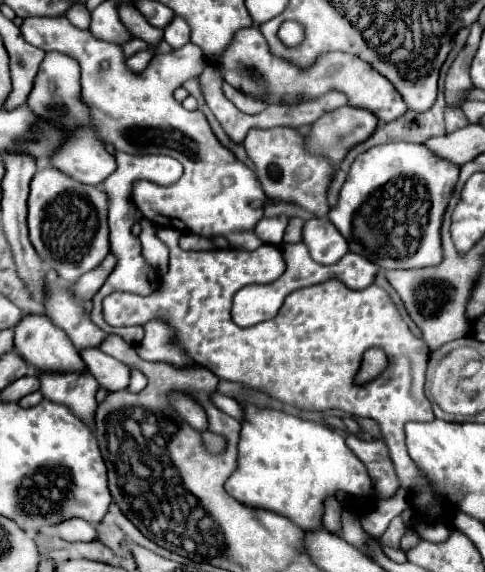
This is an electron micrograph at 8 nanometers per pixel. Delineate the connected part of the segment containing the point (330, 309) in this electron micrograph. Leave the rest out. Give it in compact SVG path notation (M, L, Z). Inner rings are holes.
M158 229L158 239L170 249L170 269L162 277L162 285L148 297L134 295L134 293L110 293L104 299L104 319L112 327L130 327L130 325L146 325L152 319L166 319L166 325L172 327L174 339L178 347L198 365L208 367L220 379L244 383L252 389L264 391L270 397L294 405L302 411L326 411L326 409L340 409L348 415L370 417L378 423L384 443L388 445L390 459L394 463L396 475L400 485L410 491L412 507L420 511L426 519L440 519L446 517L448 499L436 495L432 481L418 469L418 465L410 459L406 451L406 435L404 425L410 421L434 421L434 413L430 401L424 395L424 373L430 359L428 345L418 339L408 325L402 321L394 301L388 293L378 287L370 285L362 291L350 291L340 281L330 279L318 285L310 285L304 289L296 289L294 293L286 295L282 309L274 319L258 323L254 327L238 327L232 317L232 297L234 293L249 284L266 284L282 277L286 271L286 261L282 251L276 245L260 245L256 251L234 251L234 249L212 249L212 251L184 251L178 245L178 231L176 229ZM368 347L380 347L388 359L388 367L368 381L366 385L356 385L354 379L360 371L362 357Z

